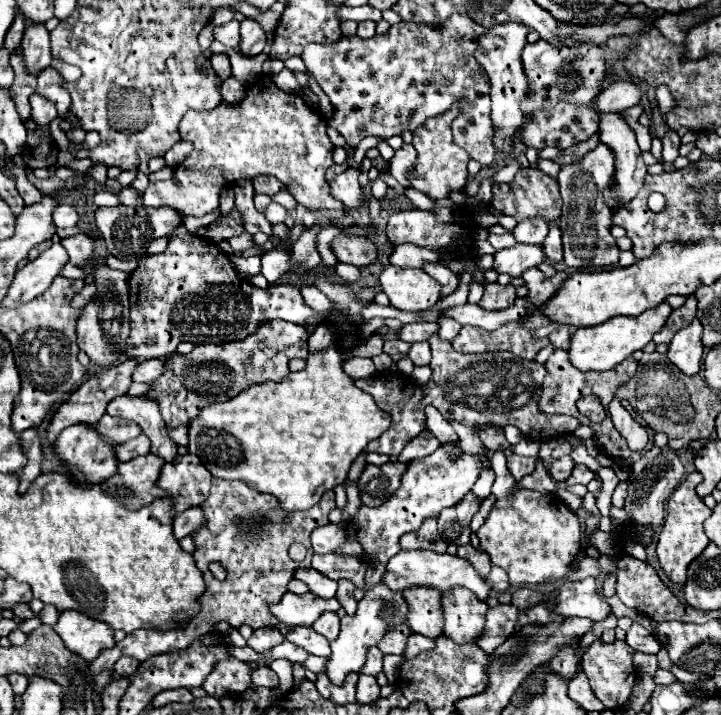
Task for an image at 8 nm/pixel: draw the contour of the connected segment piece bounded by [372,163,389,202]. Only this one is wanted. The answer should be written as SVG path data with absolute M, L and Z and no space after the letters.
M386 163L378 178L372 182L372 196L374 196L378 202L382 202L382 200L386 198L386 190L388 190L388 186L386 186L386 182L383 180L383 172L388 169L389 163Z

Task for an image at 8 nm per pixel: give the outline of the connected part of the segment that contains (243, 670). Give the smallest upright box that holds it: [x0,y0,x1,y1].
[204,658,252,698]

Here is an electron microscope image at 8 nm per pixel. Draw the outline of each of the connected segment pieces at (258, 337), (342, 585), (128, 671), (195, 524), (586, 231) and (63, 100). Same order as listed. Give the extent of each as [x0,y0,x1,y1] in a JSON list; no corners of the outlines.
[[150,320,308,446],[336,580,356,614],[114,656,140,676],[174,506,204,540],[558,144,620,268],[36,68,72,116]]

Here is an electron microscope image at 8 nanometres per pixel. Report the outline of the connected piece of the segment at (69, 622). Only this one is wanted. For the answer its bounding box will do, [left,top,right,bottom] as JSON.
[54,610,116,660]

